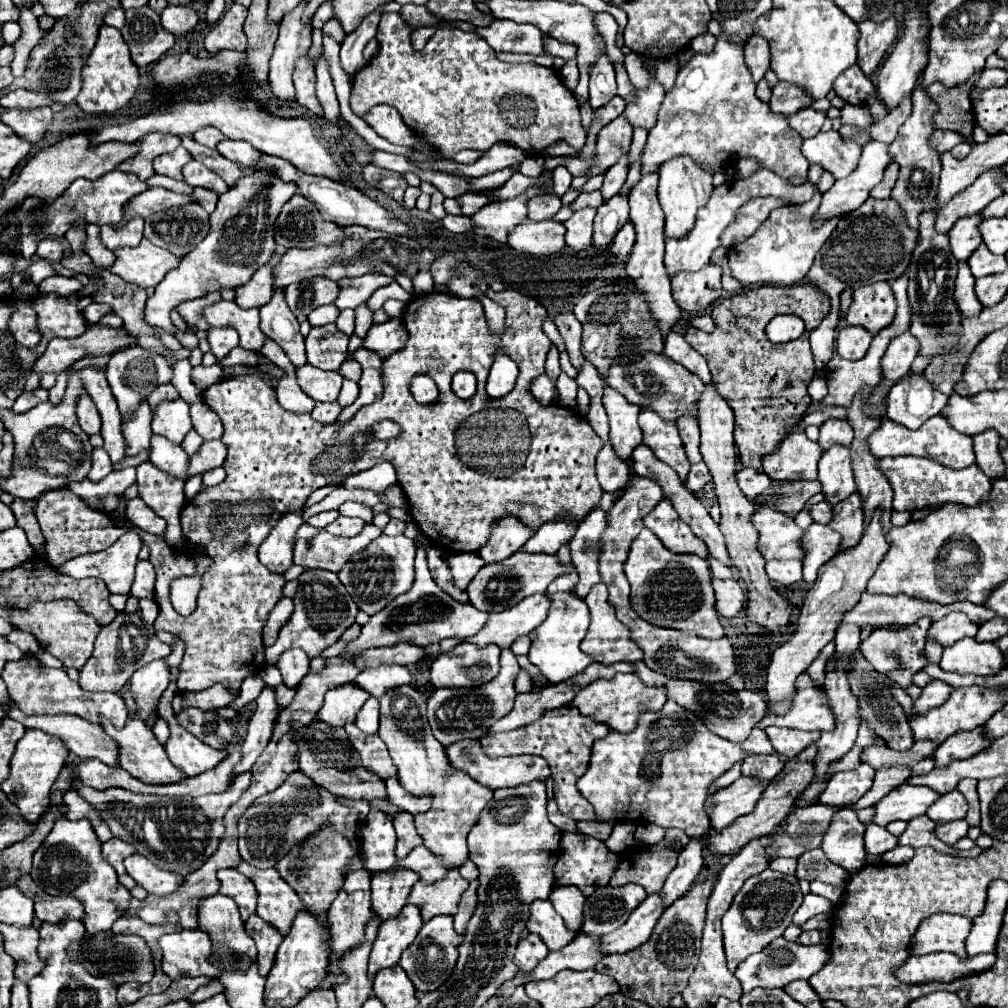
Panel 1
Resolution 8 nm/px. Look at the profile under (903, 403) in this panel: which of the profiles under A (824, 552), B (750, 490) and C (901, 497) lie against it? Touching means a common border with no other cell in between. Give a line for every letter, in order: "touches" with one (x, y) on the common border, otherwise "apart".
A: apart
B: apart
C: apart

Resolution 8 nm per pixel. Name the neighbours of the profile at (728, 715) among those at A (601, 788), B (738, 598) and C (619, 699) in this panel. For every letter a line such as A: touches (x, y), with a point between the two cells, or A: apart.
A: touches (714, 732)
B: apart
C: touches (651, 686)

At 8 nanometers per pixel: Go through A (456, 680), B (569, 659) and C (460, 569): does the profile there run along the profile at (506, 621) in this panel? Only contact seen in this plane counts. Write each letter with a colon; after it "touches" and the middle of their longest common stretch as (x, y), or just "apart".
A: touches (484, 646)
B: touches (544, 618)
C: apart

